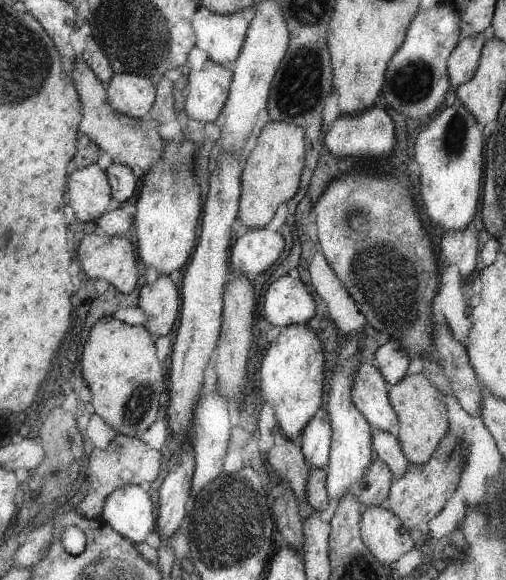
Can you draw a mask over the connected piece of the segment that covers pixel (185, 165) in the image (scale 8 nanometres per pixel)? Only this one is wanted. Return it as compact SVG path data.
M190 136L180 143L165 138L163 141L162 158L140 178L140 196L132 217L140 260L156 268L160 275L169 276L174 270L180 270L192 254L202 206L198 177L192 174L192 152L196 158L196 142L192 142Z

